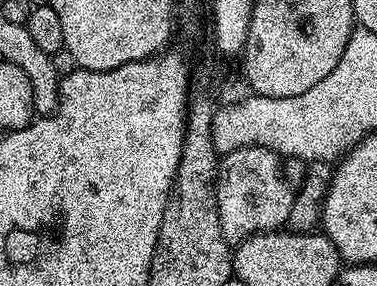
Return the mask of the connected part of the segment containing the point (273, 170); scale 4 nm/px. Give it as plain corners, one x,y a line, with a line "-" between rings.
245,146
226,153
219,161
219,176
215,179
215,193
217,194
217,208
221,230
228,242
246,240
248,236
256,236
258,232
273,232
282,229
289,218
289,210
293,210
295,193
292,185
287,185
283,177
279,153
272,148
261,146

